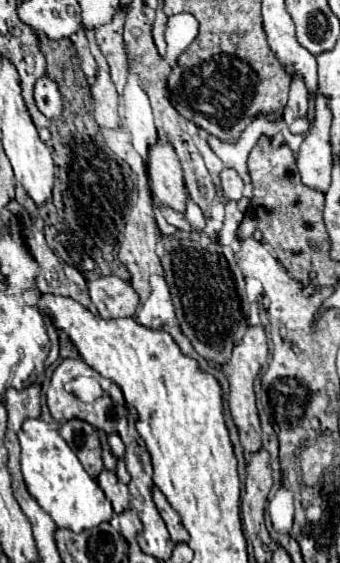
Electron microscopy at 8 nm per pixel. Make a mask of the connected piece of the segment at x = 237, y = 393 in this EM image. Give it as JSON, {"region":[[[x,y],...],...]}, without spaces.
{"region":[[[249,325],[243,339],[235,345],[229,367],[225,369],[227,379],[229,379],[229,407],[233,413],[233,421],[239,429],[245,455],[251,455],[251,451],[255,451],[255,447],[261,447],[261,425],[259,425],[259,411],[257,411],[257,399],[255,399],[253,383],[255,383],[255,377],[261,371],[265,361],[267,361],[265,329],[263,329],[263,325]]]}

